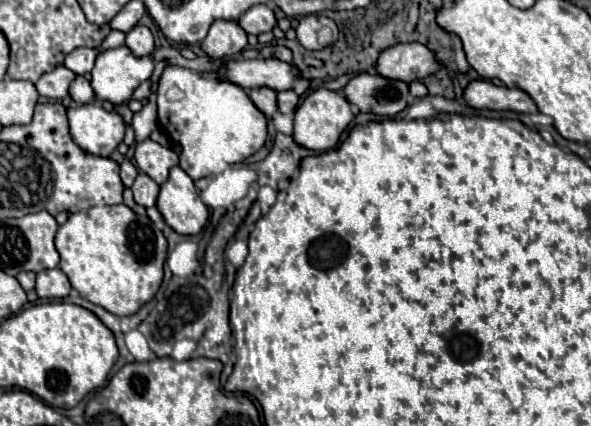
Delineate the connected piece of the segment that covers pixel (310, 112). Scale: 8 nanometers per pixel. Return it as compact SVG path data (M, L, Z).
M320 88L316 92L312 92L302 106L296 108L294 112L294 140L308 148L308 150L316 150L316 152L324 152L336 146L342 130L354 120L354 112L352 112L352 104L348 102L346 96Z

